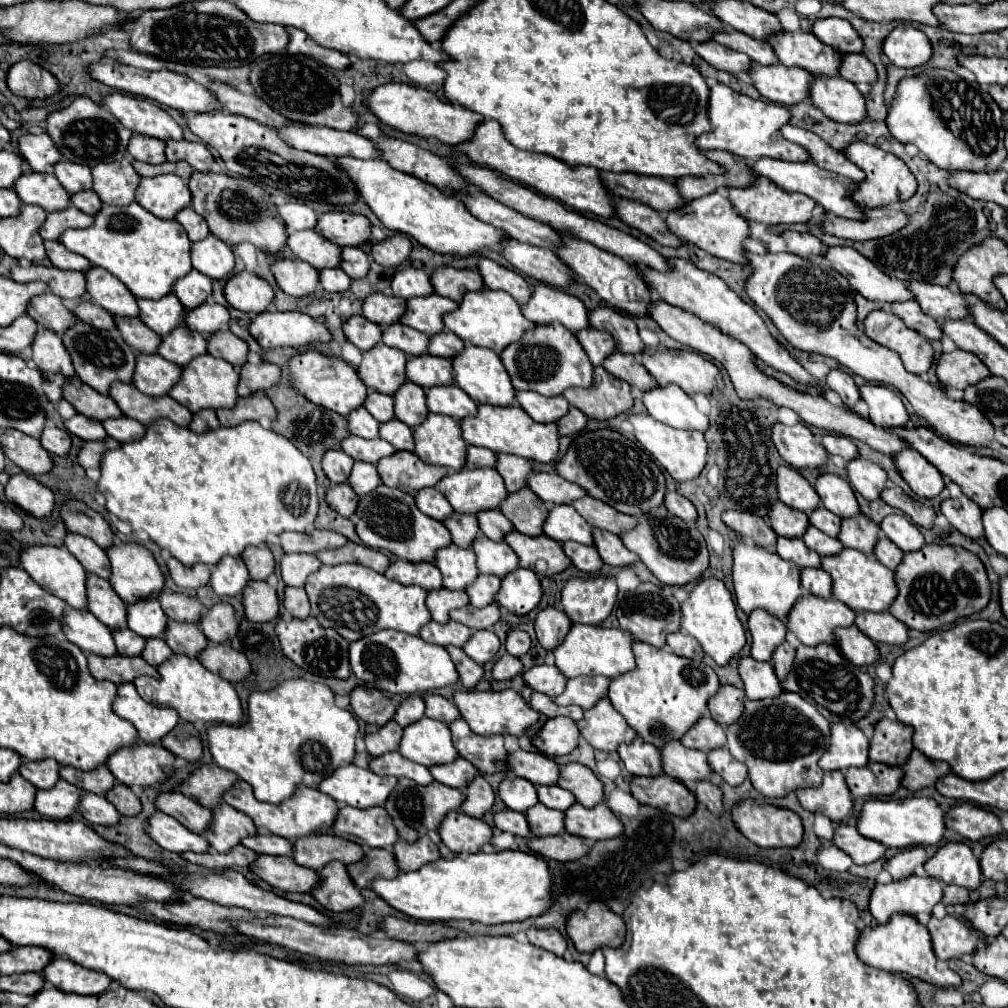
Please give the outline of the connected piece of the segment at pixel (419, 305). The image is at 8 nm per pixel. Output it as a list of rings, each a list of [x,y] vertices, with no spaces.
[[[432,292],[430,296],[424,296],[424,298],[408,298],[406,310],[404,310],[400,322],[432,336],[432,334],[438,334],[440,330],[444,330],[442,314],[452,312],[454,308],[456,308],[454,300],[438,296],[436,292]]]

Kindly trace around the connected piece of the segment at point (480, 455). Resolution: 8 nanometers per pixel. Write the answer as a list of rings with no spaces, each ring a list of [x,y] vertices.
[[[468,446],[466,450],[466,468],[492,468],[496,464],[496,454],[488,448]]]

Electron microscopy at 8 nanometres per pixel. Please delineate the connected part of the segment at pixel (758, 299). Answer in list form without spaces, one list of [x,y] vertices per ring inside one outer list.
[[[750,254],[748,268],[752,270],[746,292],[750,300],[762,308],[780,334],[798,350],[818,352],[822,356],[838,360],[844,368],[862,376],[868,382],[880,382],[896,388],[938,434],[968,444],[974,448],[986,448],[986,442],[992,440],[992,424],[968,402],[956,402],[946,396],[944,386],[924,382],[920,376],[910,374],[896,352],[878,346],[856,326],[856,302],[852,298],[852,288],[848,280],[832,270],[828,262],[812,264],[796,254]]]

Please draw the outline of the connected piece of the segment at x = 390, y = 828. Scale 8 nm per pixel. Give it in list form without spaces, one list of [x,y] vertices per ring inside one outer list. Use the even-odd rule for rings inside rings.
[[[352,806],[340,808],[332,832],[346,840],[360,840],[370,848],[392,848],[398,842],[392,818],[380,806],[368,810],[356,810]]]

